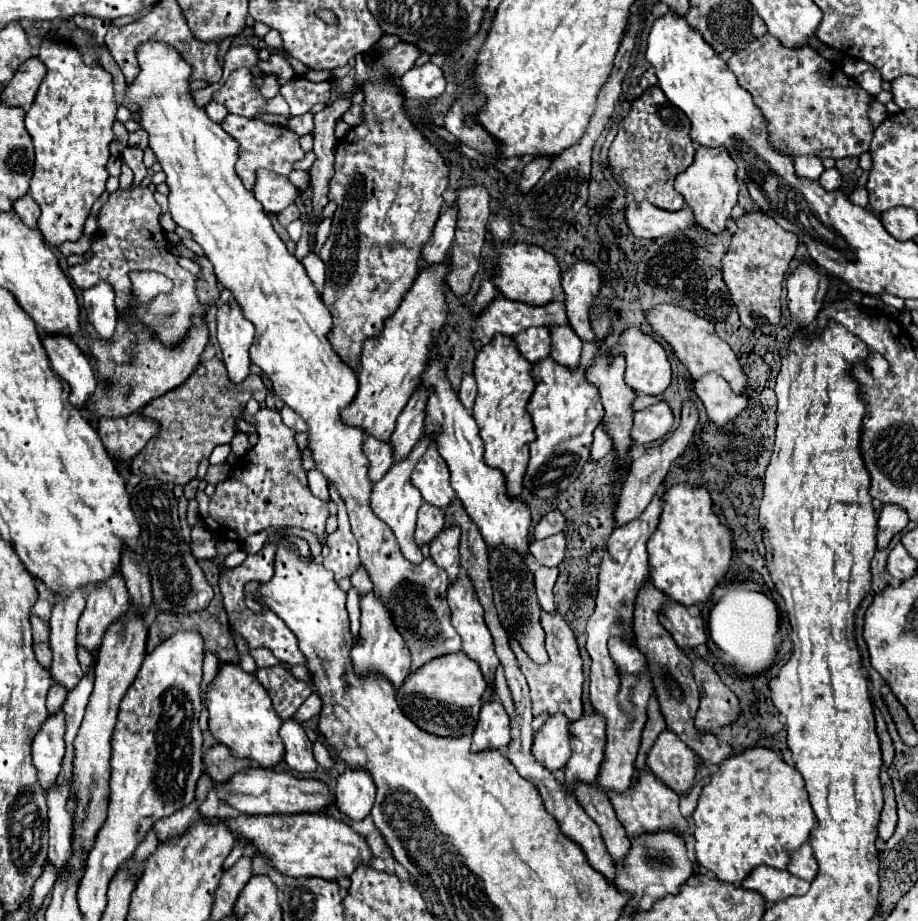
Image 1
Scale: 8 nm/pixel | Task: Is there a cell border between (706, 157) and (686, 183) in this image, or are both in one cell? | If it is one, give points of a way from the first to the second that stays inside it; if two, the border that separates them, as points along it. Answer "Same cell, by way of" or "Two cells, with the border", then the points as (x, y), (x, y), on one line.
Same cell, by way of (700, 175)

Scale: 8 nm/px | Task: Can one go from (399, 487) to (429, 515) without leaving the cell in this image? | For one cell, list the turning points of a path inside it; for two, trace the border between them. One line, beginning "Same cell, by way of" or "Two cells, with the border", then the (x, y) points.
Two cells, with the border (421, 547), (417, 544), (417, 542), (414, 541), (414, 535), (416, 530), (417, 514), (419, 508), (424, 504), (424, 502)

